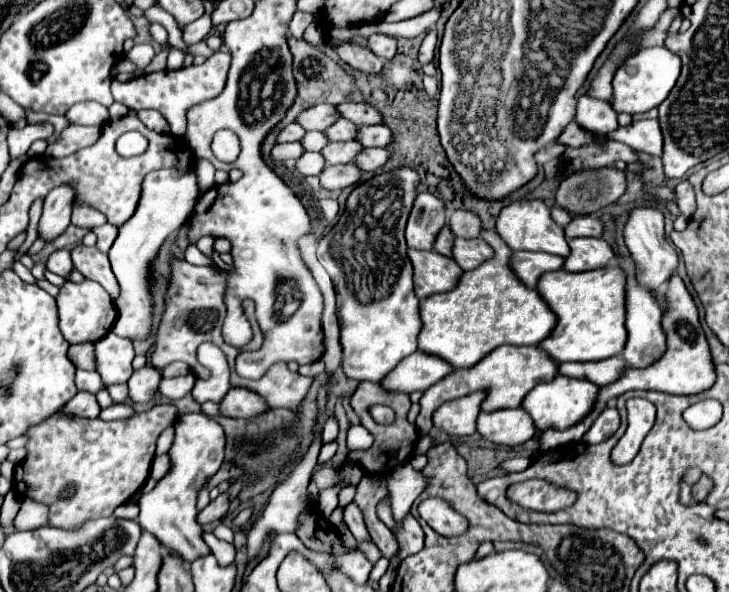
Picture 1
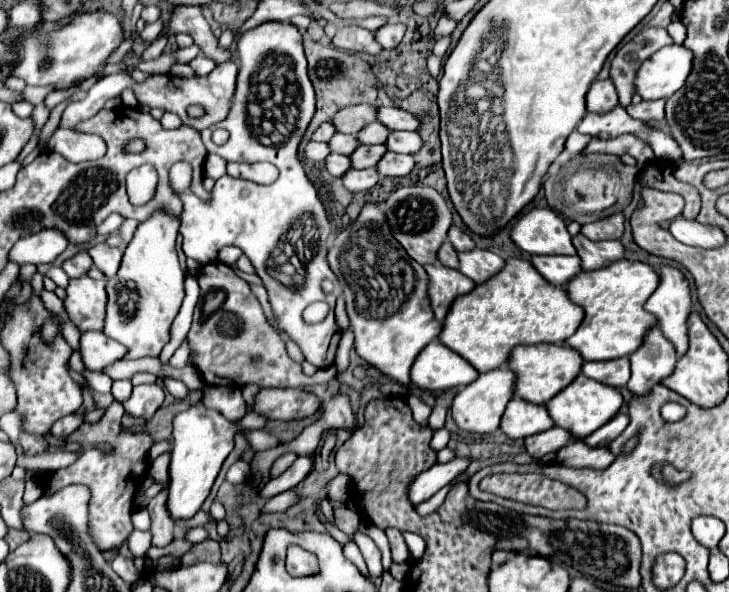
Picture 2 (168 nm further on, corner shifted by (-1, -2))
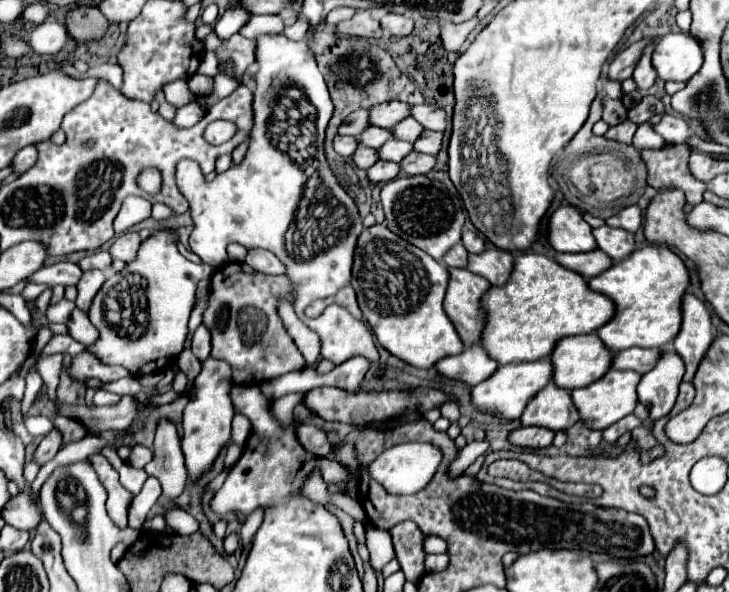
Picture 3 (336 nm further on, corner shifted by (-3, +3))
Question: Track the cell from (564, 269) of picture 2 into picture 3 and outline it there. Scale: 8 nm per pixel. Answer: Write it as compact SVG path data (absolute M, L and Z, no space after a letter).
M594 250L594 252L578 252L578 254L560 254L558 262L566 268L576 270L578 274L582 274L586 280L606 272L614 260L610 260L610 256L606 256L602 250Z

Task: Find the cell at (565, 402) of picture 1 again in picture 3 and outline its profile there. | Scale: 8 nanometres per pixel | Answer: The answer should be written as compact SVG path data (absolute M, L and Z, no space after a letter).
M610 370L604 378L600 378L598 382L586 386L586 388L576 388L572 390L572 398L574 404L578 404L578 412L580 412L580 420L594 430L604 430L610 424L618 422L620 418L628 416L634 412L636 404L638 404L638 384L642 380L642 374L634 372L634 370Z

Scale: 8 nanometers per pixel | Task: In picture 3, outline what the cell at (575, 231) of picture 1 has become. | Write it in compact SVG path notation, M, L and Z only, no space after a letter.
M628 206L622 212L618 212L616 216L608 218L606 222L614 228L626 228L630 232L636 232L644 224L644 210L638 206Z

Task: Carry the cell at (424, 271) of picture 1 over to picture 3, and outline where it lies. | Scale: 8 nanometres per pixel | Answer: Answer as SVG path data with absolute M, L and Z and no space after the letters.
M448 268L448 272L450 284L444 298L444 308L454 322L462 342L466 342L466 346L480 344L482 330L486 326L482 296L492 288L492 284L466 268Z

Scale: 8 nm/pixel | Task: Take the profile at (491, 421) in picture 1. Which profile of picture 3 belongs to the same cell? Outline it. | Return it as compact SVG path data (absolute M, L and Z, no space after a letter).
M548 384L540 394L530 400L520 422L524 426L544 426L550 430L568 430L578 422L580 414L572 402L570 390Z

